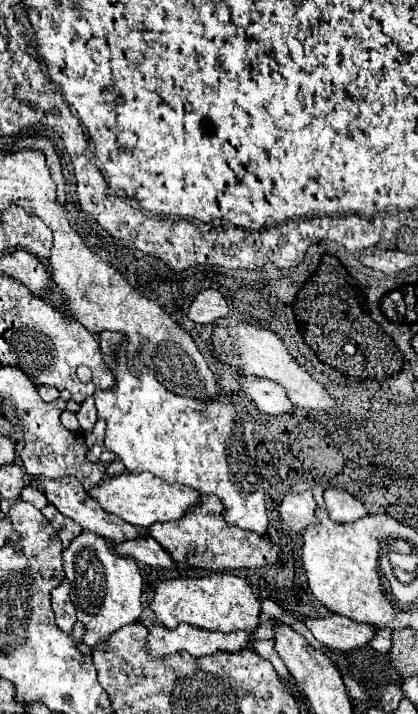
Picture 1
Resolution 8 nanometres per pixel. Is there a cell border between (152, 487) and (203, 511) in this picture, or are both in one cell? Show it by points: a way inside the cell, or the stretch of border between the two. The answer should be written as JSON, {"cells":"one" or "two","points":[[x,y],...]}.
{"cells":"two","points":[[145,531],[152,524],[158,522],[179,520],[187,509],[194,508],[200,501],[201,495]]}

